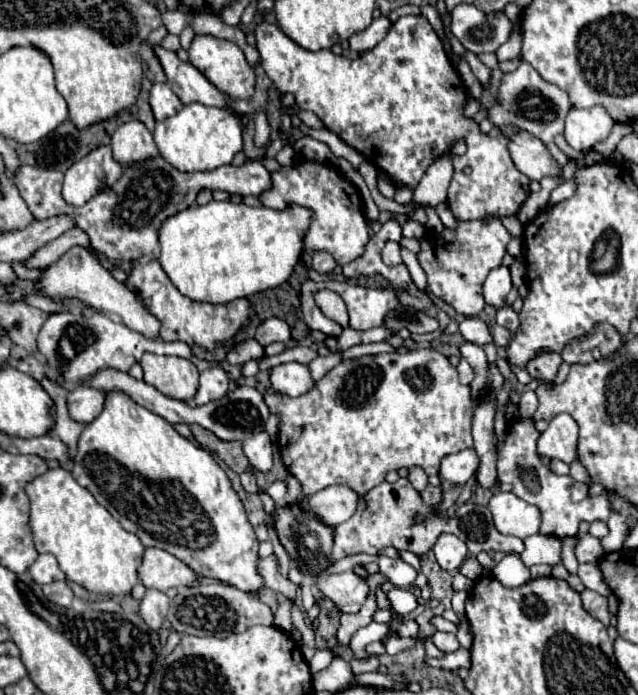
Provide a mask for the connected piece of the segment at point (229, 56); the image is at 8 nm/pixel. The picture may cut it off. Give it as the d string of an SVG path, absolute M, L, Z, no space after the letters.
M196 36L190 50L190 64L198 68L220 92L234 100L248 100L254 94L254 70L246 62L244 52L228 40L218 40L214 36Z

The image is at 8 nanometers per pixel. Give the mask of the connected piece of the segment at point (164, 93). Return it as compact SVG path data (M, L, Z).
M154 84L150 90L150 106L156 116L156 120L164 120L168 116L174 116L178 110L182 110L180 98L172 92L172 88L164 84Z

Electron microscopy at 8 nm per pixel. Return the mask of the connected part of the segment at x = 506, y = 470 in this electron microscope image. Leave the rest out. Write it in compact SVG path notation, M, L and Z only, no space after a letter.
M514 418L512 422L506 424L506 438L498 452L498 480L502 484L510 484L512 492L518 498L540 508L542 512L540 534L566 538L578 534L580 522L594 522L594 520L608 522L608 516L612 512L610 498L606 494L590 496L586 484L576 482L572 476L554 474L550 466L536 452L538 436L540 432L534 428L532 418Z

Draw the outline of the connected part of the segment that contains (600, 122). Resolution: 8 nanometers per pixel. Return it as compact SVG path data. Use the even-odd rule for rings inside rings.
M602 106L592 108L572 108L566 116L566 130L564 138L574 150L588 152L594 144L604 140L614 126L614 120Z

